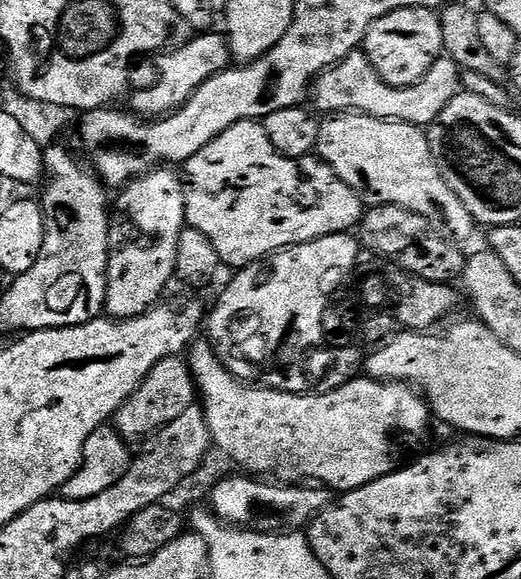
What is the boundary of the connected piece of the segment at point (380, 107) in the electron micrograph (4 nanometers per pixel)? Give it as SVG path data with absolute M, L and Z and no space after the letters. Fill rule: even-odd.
M357 49L336 63L328 67L316 78L314 84L314 99L324 110L324 113L338 111L360 111L363 115L389 119L395 123L409 123L421 129L436 122L436 119L454 101L456 95L462 91L462 69L454 60L441 57L434 61L434 65L418 81L409 87L392 87L374 69L363 50Z

